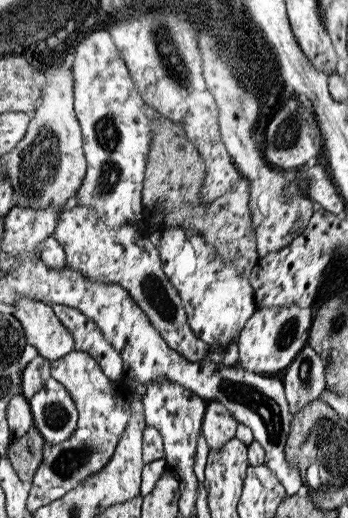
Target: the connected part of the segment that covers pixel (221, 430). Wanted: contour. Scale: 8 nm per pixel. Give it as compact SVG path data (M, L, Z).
M208 402L208 414L204 414L202 438L212 450L224 448L224 444L234 438L238 422L232 418L232 412L224 408L220 402Z

